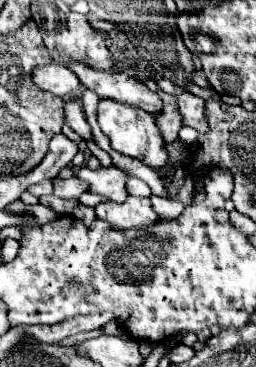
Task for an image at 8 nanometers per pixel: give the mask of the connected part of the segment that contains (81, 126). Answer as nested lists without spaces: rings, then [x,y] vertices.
[[[69,101],[69,103],[65,103],[63,109],[65,109],[65,121],[67,121],[67,125],[69,125],[75,133],[79,133],[85,143],[91,143],[91,141],[93,141],[91,125],[87,123],[87,119],[85,119],[85,115],[83,115],[81,105],[79,105],[77,101]]]

